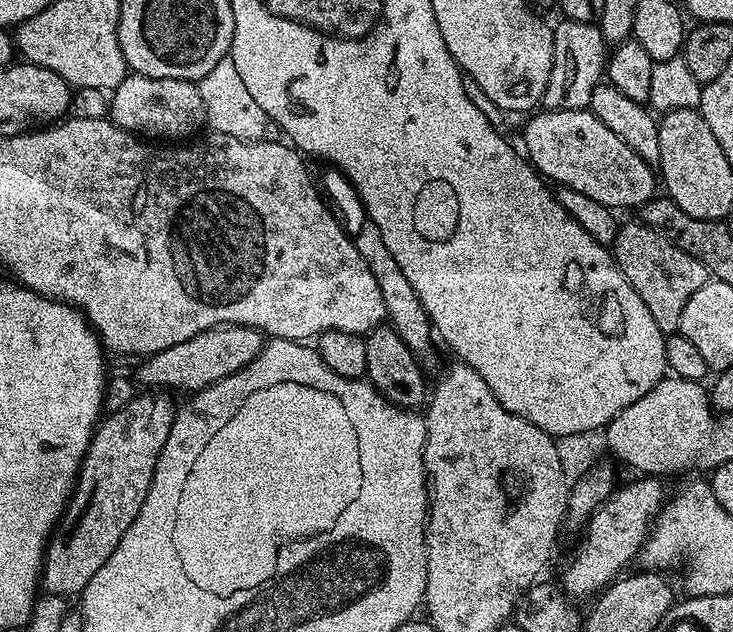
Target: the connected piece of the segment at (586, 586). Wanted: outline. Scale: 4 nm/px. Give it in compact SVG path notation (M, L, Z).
M632 478L628 485L617 487L608 501L596 509L583 525L584 537L576 544L564 568L562 588L569 597L588 596L608 587L625 571L628 559L643 548L649 531L666 503L665 481L660 478Z

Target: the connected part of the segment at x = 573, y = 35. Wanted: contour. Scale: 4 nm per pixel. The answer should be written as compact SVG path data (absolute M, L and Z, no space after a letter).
M561 19L553 27L554 62L550 66L550 82L546 82L543 107L548 110L578 110L592 103L594 90L606 72L604 35L596 24Z

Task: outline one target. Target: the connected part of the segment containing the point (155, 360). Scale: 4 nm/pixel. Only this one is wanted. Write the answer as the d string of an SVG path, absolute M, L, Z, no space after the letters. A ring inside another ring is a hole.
M220 324L202 334L194 334L194 338L186 338L186 342L178 342L178 346L170 346L170 350L162 350L141 359L140 369L134 376L148 390L177 388L180 392L188 392L184 394L195 394L254 362L265 343L264 333L257 328L248 328L245 324Z

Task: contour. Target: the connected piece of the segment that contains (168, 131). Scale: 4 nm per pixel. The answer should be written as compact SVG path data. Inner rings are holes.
M129 74L111 96L112 123L141 138L155 138L160 142L184 142L195 137L199 133L196 131L200 127L203 129L206 124L202 94L199 87L190 80Z

